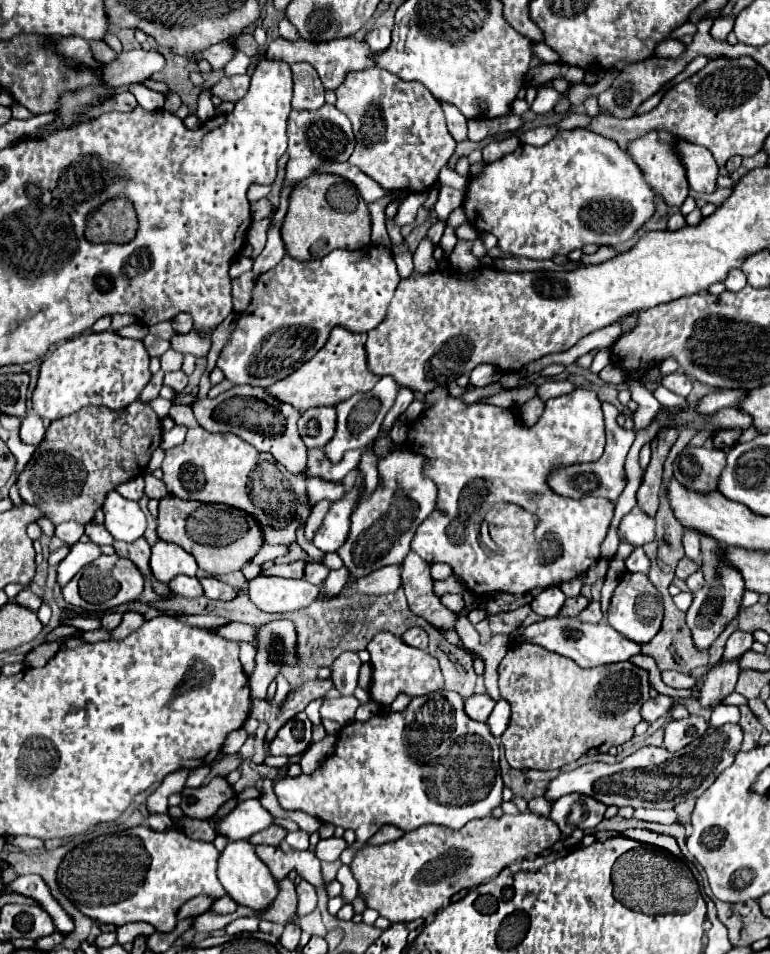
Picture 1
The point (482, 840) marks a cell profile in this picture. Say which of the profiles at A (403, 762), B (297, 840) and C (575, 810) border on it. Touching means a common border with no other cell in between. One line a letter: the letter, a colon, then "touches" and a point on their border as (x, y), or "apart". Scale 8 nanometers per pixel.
A: touches (447, 826)
B: apart
C: touches (557, 825)

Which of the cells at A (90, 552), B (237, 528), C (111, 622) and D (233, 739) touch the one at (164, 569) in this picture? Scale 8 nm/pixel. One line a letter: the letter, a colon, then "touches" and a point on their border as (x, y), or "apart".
A: apart
B: touches (183, 550)
C: apart
D: apart

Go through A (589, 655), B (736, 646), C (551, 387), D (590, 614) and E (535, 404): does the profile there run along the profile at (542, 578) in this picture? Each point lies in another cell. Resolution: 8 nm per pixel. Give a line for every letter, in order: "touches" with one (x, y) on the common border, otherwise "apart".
A: apart
B: apart
C: touches (559, 395)
D: apart
E: touches (536, 418)

